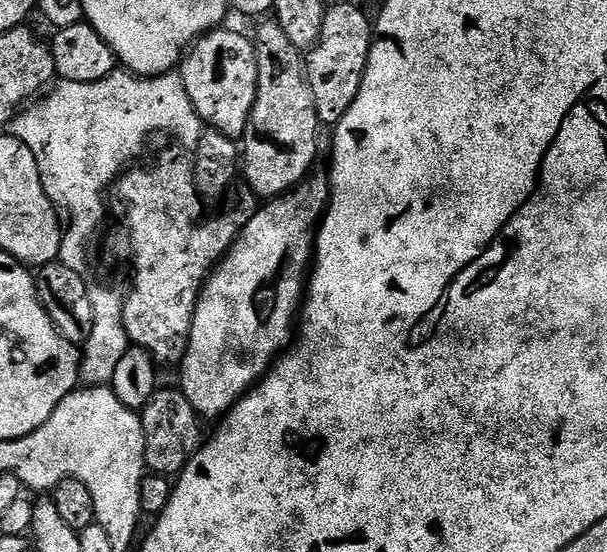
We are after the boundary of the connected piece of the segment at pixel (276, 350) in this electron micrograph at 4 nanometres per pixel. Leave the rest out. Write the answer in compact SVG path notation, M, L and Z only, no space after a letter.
M325 177L313 178L309 179L308 184L303 184L291 190L289 194L283 194L280 198L271 198L265 204L259 205L262 207L247 222L245 219L241 223L238 237L230 245L230 249L226 251L222 261L214 267L210 277L206 280L205 286L202 287L202 293L198 295L198 303L194 309L194 319L190 329L190 343L180 363L180 371L182 370L180 388L184 392L184 396L188 396L188 404L192 404L194 411L203 419L214 418L213 420L218 420L226 415L252 387L261 382L279 355L291 345L292 335L296 330L296 319L299 317L300 307L304 301L304 287L307 285L308 271L312 266L312 255L316 250L316 231L319 229L324 211L330 200L329 181Z

